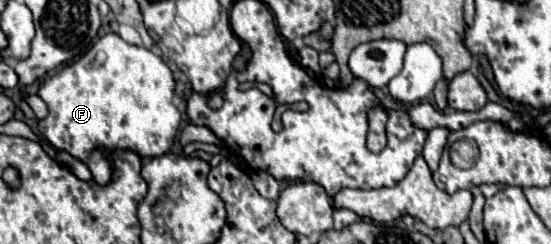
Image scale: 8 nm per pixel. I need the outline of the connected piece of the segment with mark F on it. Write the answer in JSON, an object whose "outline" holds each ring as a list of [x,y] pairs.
{"outline":[[[112,32],[102,36],[80,60],[64,66],[52,78],[44,80],[38,88],[38,96],[48,106],[48,116],[38,120],[38,130],[54,148],[66,150],[86,162],[94,180],[102,186],[108,184],[112,176],[112,163],[105,157],[104,148],[130,148],[140,156],[160,156],[172,148],[180,128],[180,112],[172,104],[174,78],[168,62],[146,48],[126,44]]]}

